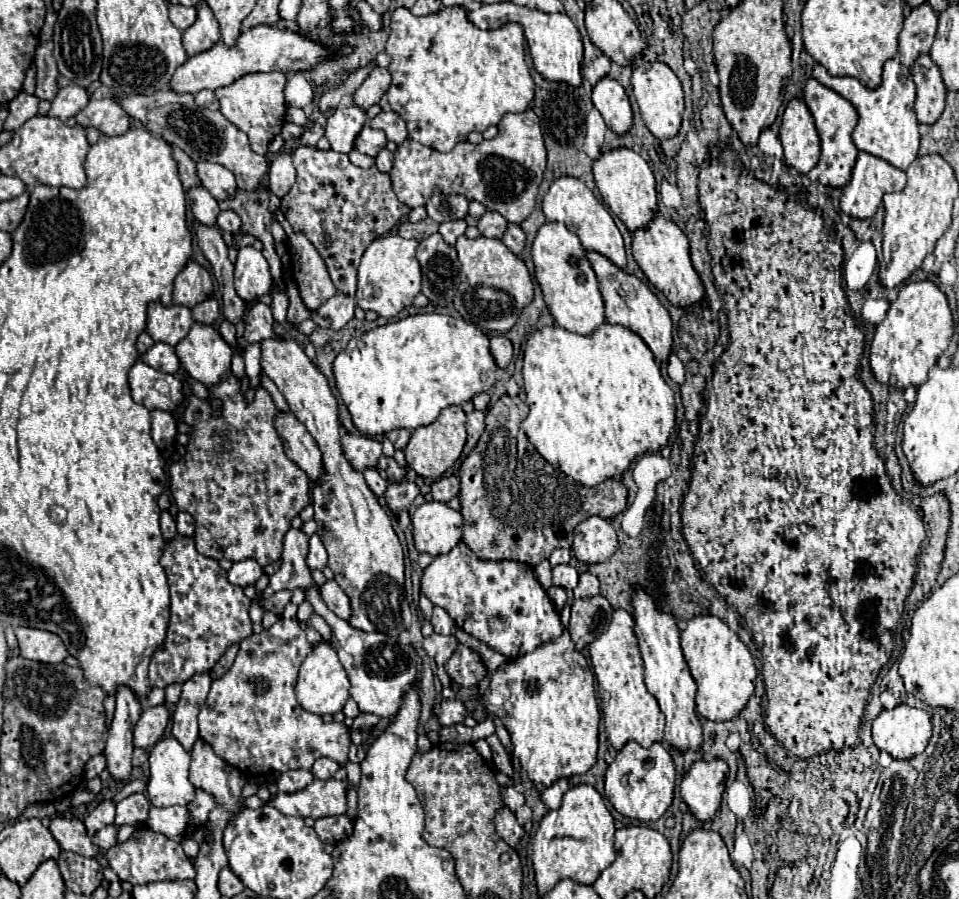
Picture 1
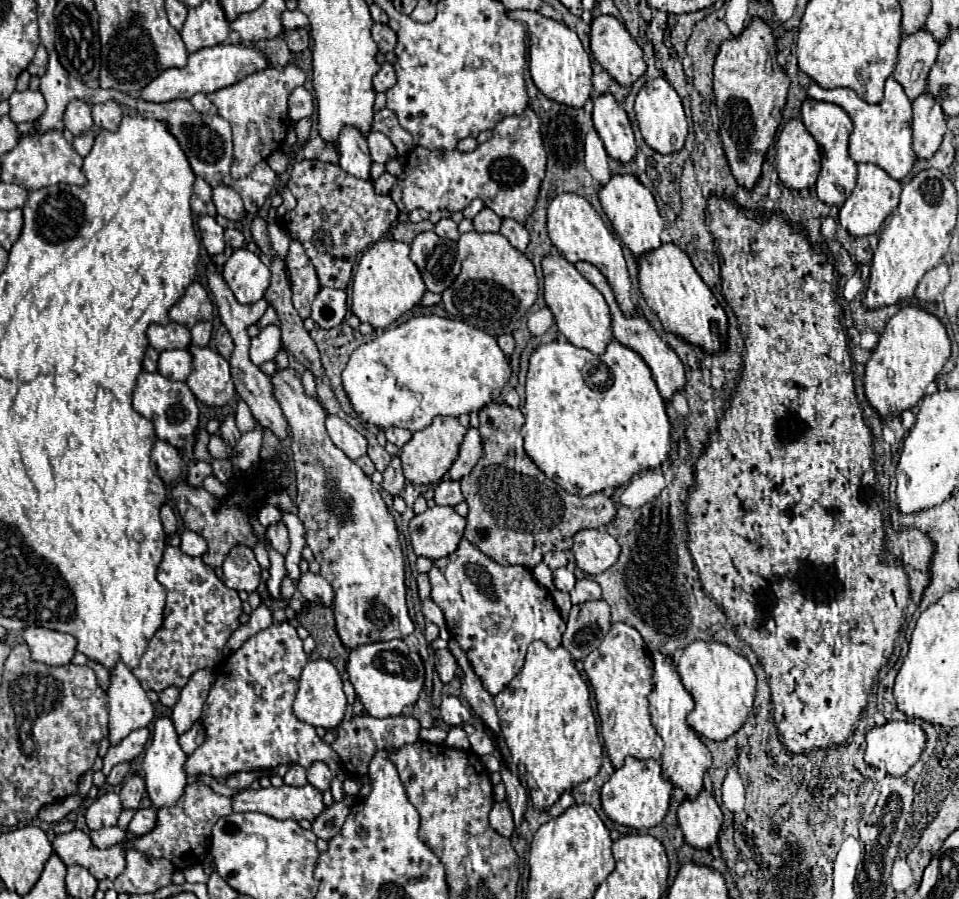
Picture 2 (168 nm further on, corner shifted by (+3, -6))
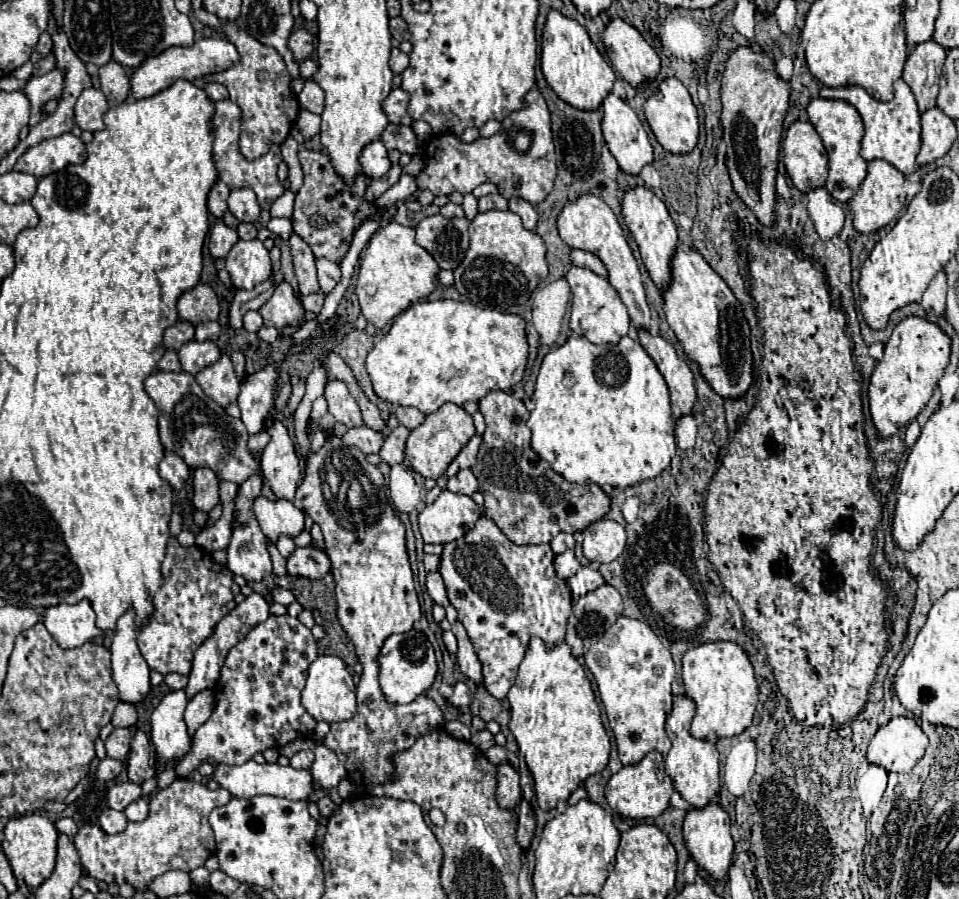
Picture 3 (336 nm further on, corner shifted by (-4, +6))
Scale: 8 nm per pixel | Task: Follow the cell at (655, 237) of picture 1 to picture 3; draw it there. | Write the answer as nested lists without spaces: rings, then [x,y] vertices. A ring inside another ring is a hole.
[[[676,249],[670,259],[670,283],[662,291],[664,313],[686,355],[700,365],[702,375],[722,397],[740,397],[752,385],[750,329],[742,305],[724,279],[696,249]]]

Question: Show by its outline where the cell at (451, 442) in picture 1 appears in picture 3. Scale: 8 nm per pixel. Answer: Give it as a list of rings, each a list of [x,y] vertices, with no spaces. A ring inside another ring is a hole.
[[[444,403],[438,411],[426,415],[426,421],[410,431],[410,437],[406,441],[406,461],[414,471],[418,471],[424,477],[438,479],[448,465],[454,461],[454,457],[460,453],[460,449],[470,441],[474,435],[474,421],[472,417],[454,403]]]

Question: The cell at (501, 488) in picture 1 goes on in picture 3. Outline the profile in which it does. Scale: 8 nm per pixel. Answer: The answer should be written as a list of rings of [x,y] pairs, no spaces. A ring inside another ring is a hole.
[[[490,391],[480,401],[480,413],[486,419],[486,433],[472,473],[480,485],[478,491],[484,495],[482,515],[492,519],[512,543],[550,543],[558,533],[582,531],[610,511],[610,497],[600,485],[568,483],[546,461],[532,453],[526,427],[528,409],[520,399],[506,391]]]

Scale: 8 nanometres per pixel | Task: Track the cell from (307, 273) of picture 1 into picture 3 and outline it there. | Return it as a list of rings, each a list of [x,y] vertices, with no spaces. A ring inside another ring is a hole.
[[[296,233],[288,241],[290,241],[292,257],[294,257],[294,271],[298,277],[300,295],[306,297],[310,293],[316,293],[320,287],[318,287],[318,279],[316,279],[316,257],[314,257],[310,245]]]

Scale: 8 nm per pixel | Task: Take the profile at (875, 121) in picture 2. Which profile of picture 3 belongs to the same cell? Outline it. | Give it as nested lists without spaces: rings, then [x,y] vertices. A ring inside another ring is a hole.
[[[894,81],[894,99],[892,101],[878,101],[872,95],[866,93],[860,85],[848,85],[848,87],[822,87],[820,97],[824,99],[842,99],[850,105],[854,105],[864,121],[864,137],[862,137],[862,157],[866,161],[872,159],[884,159],[890,165],[894,165],[904,175],[910,175],[916,169],[916,155],[921,146],[921,114],[914,99],[914,93],[910,87],[902,81]]]

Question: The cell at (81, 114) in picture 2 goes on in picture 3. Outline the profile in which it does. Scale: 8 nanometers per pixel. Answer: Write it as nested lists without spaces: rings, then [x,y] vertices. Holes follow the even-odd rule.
[[[96,87],[84,89],[76,101],[76,107],[74,107],[76,125],[82,131],[92,131],[92,133],[100,131],[100,129],[104,129],[102,117],[106,111],[108,111],[108,103],[106,103],[104,93]]]

